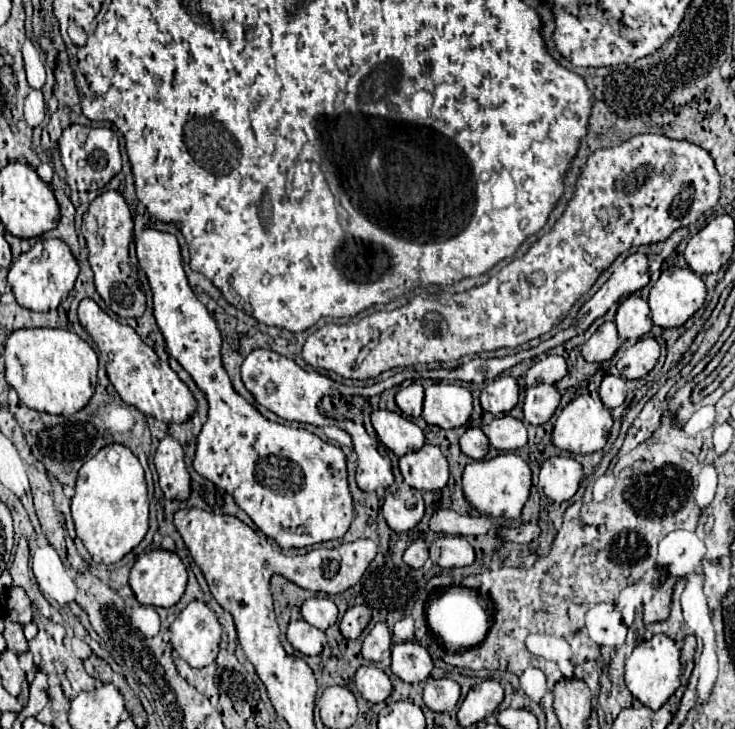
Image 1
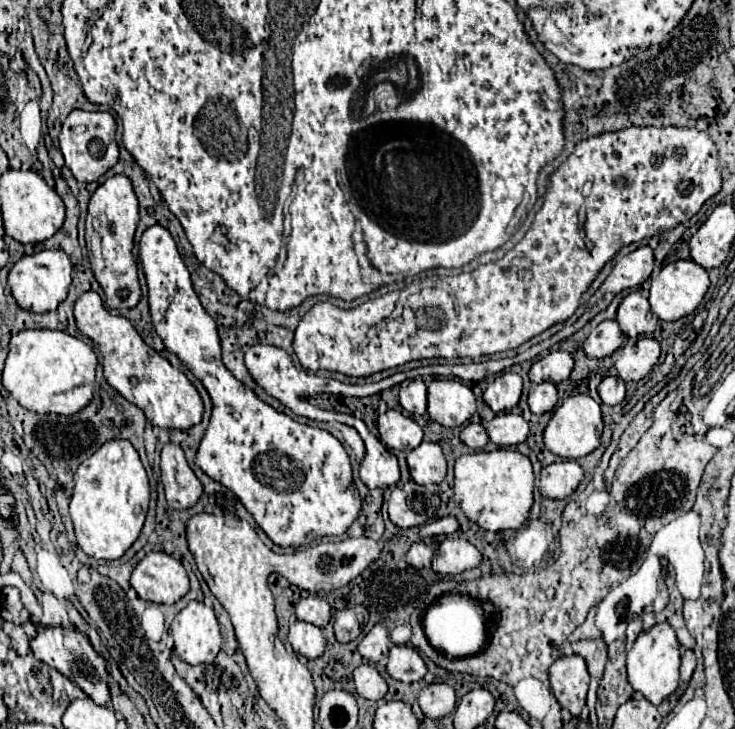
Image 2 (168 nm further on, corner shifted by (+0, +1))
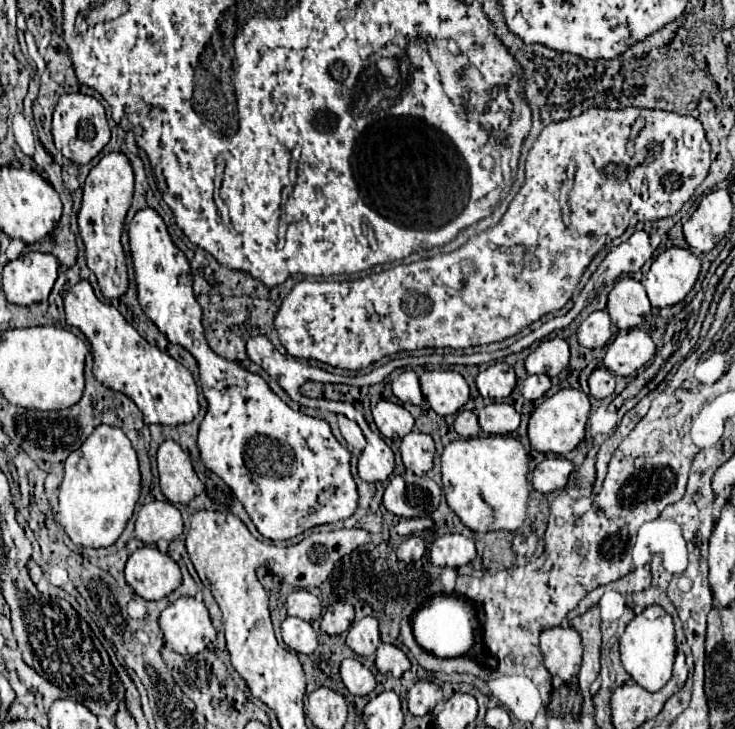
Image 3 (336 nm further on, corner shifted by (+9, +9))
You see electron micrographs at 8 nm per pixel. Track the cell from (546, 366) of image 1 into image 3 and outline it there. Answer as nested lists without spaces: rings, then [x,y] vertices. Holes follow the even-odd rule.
[[[545,339],[539,347],[527,357],[525,367],[529,375],[545,373],[549,377],[559,375],[569,365],[569,345],[565,339]]]

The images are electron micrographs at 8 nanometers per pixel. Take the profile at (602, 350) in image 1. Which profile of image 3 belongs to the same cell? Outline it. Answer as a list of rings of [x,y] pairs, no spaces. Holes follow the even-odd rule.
[[[593,311],[577,329],[577,339],[583,347],[605,347],[611,337],[611,321],[607,311]]]

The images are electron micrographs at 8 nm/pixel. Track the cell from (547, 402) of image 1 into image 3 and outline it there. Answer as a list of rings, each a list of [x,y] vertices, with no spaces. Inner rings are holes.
[[[529,375],[523,383],[523,397],[527,401],[535,401],[541,399],[551,387],[551,381],[547,375]]]

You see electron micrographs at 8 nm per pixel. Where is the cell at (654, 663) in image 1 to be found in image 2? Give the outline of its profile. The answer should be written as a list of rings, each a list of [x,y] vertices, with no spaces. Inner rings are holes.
[[[668,623],[654,625],[650,631],[642,631],[628,651],[628,681],[634,691],[642,693],[650,703],[660,705],[678,687],[680,669],[680,643]]]

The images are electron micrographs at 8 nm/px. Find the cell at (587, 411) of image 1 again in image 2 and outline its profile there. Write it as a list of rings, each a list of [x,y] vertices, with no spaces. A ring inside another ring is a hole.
[[[574,395],[568,397],[552,415],[544,429],[544,443],[546,447],[564,459],[580,459],[588,453],[592,453],[600,445],[600,435],[602,435],[602,413],[600,405],[590,397],[590,395]]]

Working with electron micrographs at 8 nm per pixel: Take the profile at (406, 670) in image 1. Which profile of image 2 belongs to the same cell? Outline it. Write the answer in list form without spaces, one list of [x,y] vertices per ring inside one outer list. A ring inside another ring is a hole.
[[[392,645],[390,647],[390,657],[388,657],[386,669],[392,679],[404,681],[404,683],[422,681],[422,677],[428,671],[420,653],[408,645]]]

